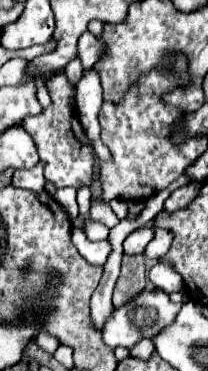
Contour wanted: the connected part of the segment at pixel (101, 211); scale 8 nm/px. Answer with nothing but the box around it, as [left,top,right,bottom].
[90,163,120,229]

